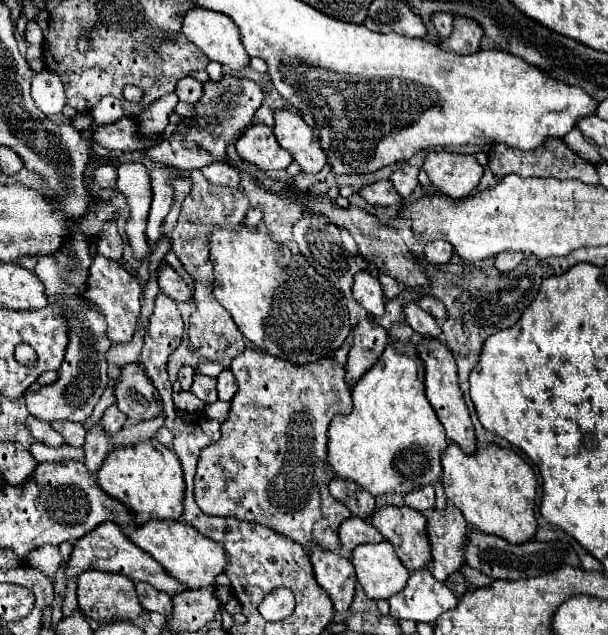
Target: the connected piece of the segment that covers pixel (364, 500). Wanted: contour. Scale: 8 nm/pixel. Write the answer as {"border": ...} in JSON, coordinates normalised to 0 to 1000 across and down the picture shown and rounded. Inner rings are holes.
{"border":[[[549,751],[543,757],[543,776],[549,786],[563,789],[579,811],[586,814],[609,814],[615,808],[615,783],[609,783],[609,776],[602,776],[602,770],[589,770],[589,764],[582,764],[582,757],[563,757],[559,751]]]}

